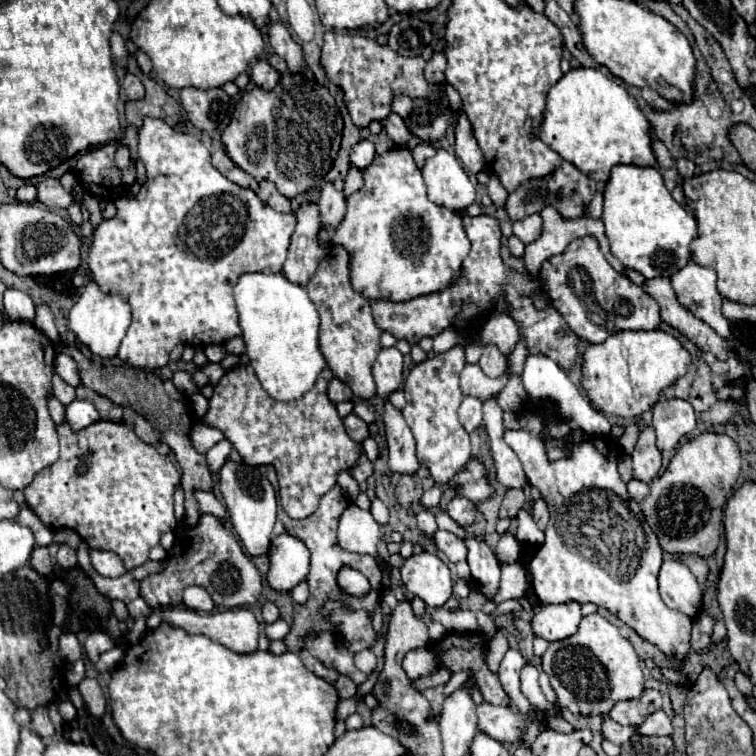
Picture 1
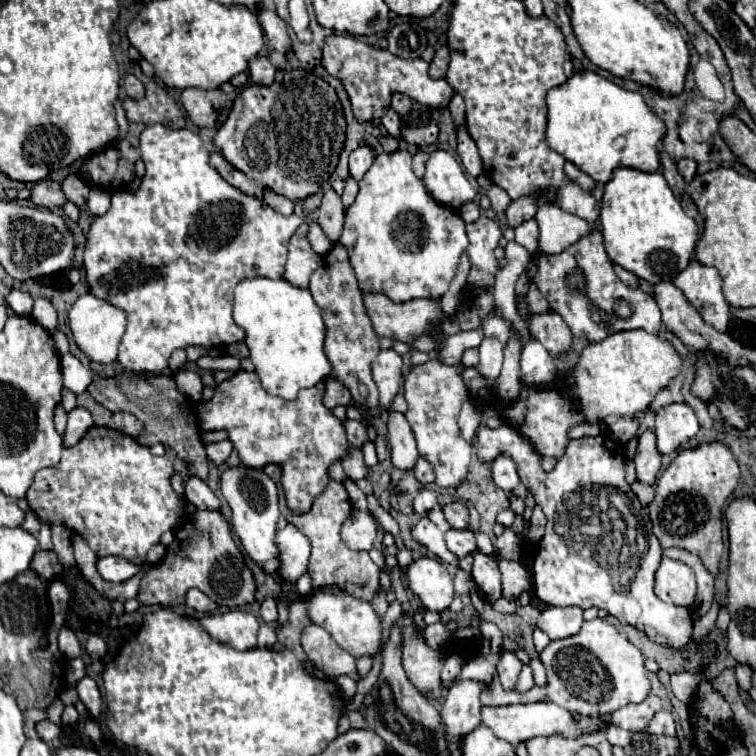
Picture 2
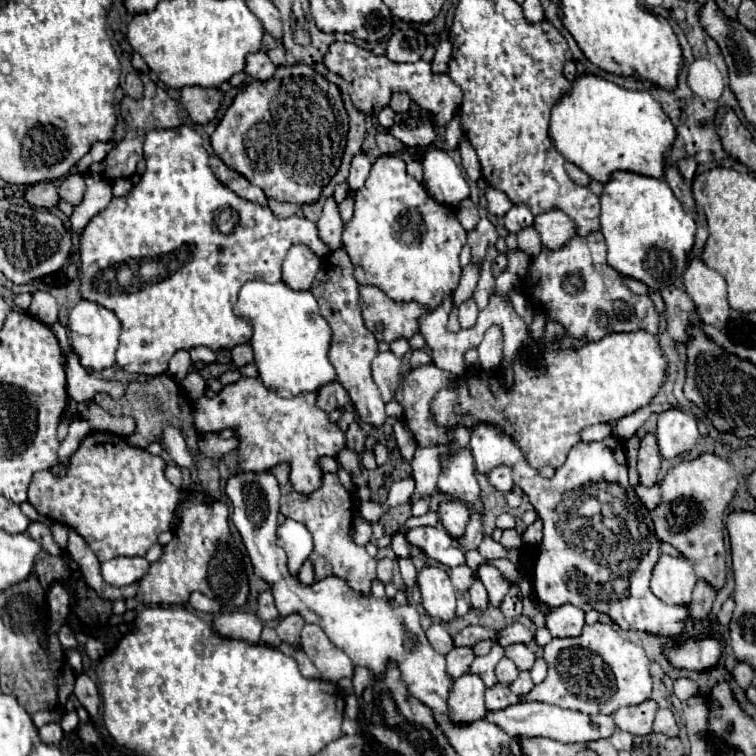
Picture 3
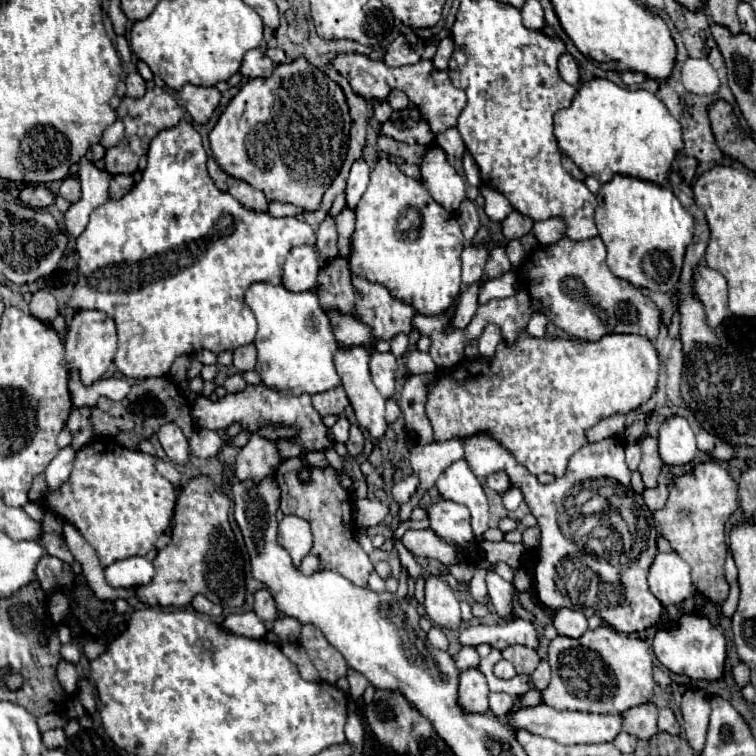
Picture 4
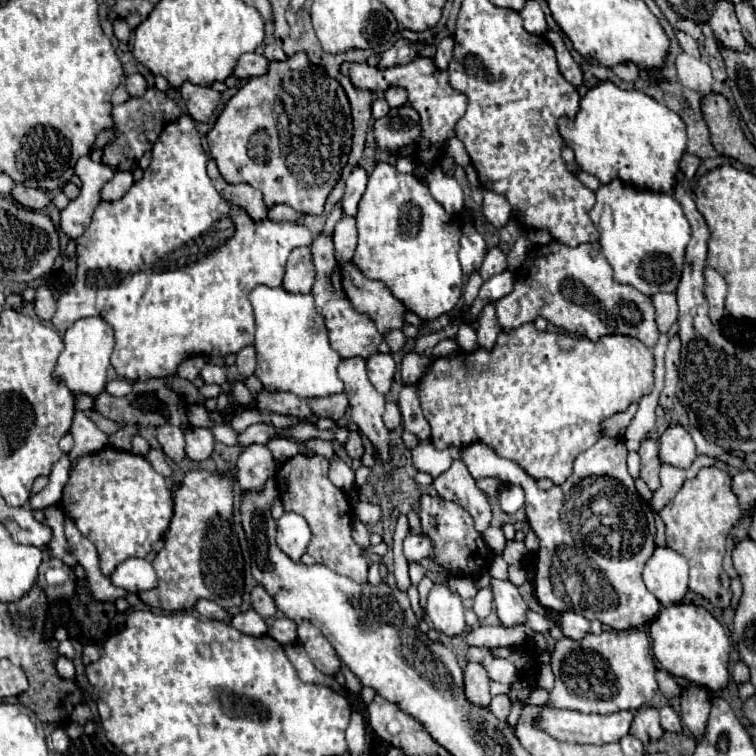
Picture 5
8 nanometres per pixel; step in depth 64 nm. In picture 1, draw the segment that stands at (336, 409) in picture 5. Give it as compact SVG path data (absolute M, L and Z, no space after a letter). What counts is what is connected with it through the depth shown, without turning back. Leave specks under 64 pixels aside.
M332 378L330 386L328 386L328 398L330 398L334 404L344 402L344 400L352 400L352 390L350 390L348 384L344 384L342 380Z

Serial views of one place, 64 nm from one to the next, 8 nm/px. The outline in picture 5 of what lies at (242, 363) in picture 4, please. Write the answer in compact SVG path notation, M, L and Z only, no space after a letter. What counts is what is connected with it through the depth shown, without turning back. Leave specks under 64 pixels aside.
M246 346L236 354L236 368L238 372L248 378L250 374L254 374L254 366L256 366L256 350L254 346Z

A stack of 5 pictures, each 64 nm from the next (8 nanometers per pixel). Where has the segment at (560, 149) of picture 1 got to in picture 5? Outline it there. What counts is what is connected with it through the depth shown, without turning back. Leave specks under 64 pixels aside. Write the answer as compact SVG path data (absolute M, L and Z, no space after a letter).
M608 80L600 82L580 98L574 118L558 120L558 128L566 146L574 150L576 164L602 184L620 178L640 184L640 188L672 192L678 162L686 152L686 128L676 112L652 96L640 90L622 90Z

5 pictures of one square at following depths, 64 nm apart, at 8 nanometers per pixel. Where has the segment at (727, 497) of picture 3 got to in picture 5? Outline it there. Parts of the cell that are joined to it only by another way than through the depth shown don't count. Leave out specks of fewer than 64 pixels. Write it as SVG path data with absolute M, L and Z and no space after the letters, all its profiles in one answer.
M716 466L700 468L698 476L686 480L676 496L658 514L666 526L668 548L682 554L690 564L690 590L704 596L718 608L728 608L732 592L722 560L726 554L726 538L742 514L738 498L732 492L732 478Z

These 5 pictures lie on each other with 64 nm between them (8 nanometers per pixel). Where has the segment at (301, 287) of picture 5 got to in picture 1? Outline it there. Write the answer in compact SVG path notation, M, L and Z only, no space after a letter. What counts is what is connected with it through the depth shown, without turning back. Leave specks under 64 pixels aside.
M306 202L296 212L296 230L290 240L288 258L284 262L284 276L300 286L306 286L310 276L316 272L320 260L328 254L326 246L320 246L318 234L324 230L318 204Z

